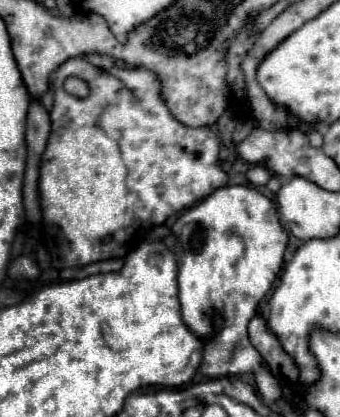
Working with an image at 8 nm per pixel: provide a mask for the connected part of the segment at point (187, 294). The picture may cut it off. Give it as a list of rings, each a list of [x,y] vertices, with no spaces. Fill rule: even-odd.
[[[231,185],[231,187],[219,187],[209,197],[187,209],[171,227],[175,235],[175,247],[173,253],[177,257],[179,265],[179,301],[181,301],[181,315],[185,325],[191,333],[195,333],[199,339],[203,339],[203,361],[199,365],[199,371],[205,377],[231,377],[239,373],[251,373],[257,381],[259,393],[265,401],[281,399],[281,387],[277,379],[269,373],[269,369],[263,365],[263,357],[259,351],[251,345],[247,337],[247,323],[255,315],[257,303],[265,297],[265,293],[271,289],[277,273],[283,265],[283,253],[287,247],[287,233],[283,231],[275,203],[261,195],[255,187],[247,185]],[[223,317],[223,325],[217,327],[213,319]]]

